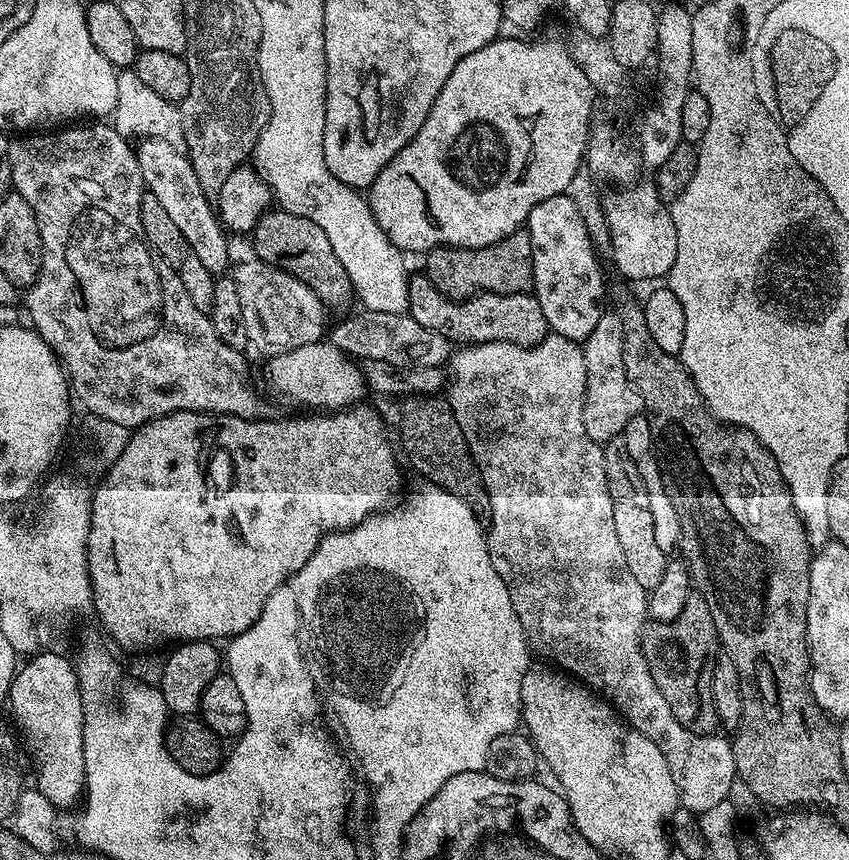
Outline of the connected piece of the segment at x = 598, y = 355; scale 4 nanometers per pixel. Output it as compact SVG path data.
M605 311L598 326L583 341L586 358L586 394L584 395L584 425L586 434L597 442L607 442L621 435L630 418L641 415L644 400L630 382L622 362L622 322L615 311Z

